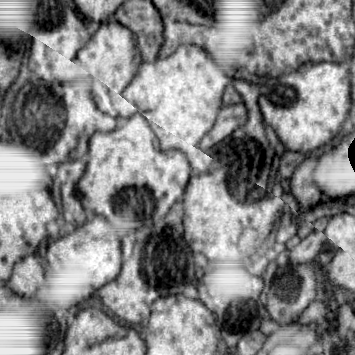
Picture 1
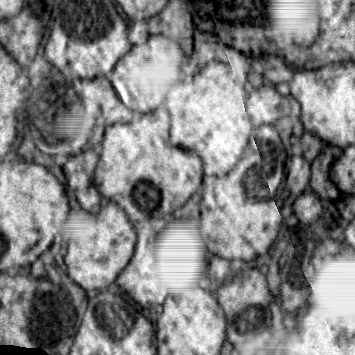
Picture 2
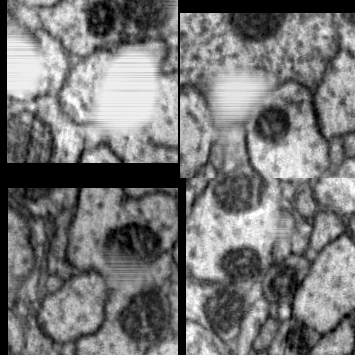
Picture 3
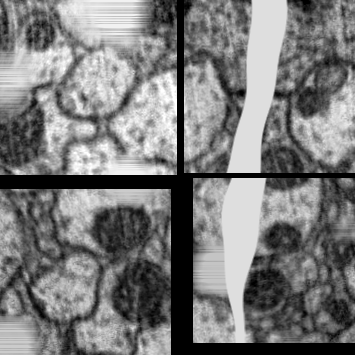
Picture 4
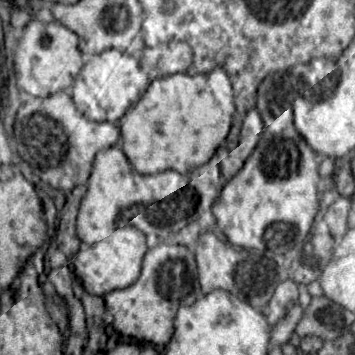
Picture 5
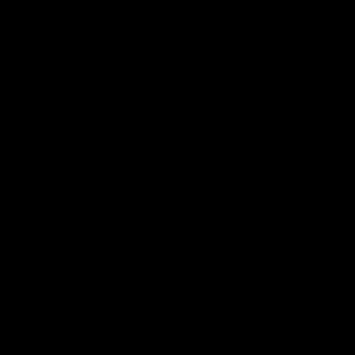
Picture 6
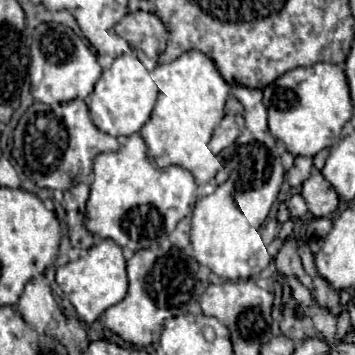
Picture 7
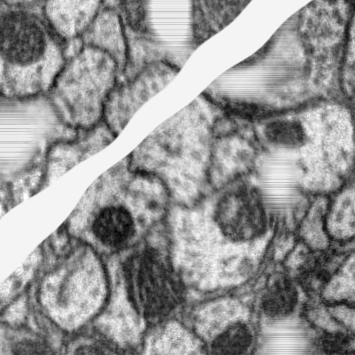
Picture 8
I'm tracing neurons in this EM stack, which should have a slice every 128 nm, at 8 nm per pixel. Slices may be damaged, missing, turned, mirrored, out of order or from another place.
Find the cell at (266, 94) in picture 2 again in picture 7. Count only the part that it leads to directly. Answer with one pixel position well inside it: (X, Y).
(231, 127)

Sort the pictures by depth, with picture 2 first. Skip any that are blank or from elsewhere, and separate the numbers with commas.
2, 8, 1, 7, 4, 3, 5

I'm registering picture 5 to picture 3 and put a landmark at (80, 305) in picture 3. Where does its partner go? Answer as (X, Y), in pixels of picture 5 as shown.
(114, 257)

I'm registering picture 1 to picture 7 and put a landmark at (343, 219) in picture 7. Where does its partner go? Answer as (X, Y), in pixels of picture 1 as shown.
(336, 220)

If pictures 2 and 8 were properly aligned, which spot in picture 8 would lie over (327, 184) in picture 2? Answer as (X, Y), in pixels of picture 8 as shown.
(315, 231)

